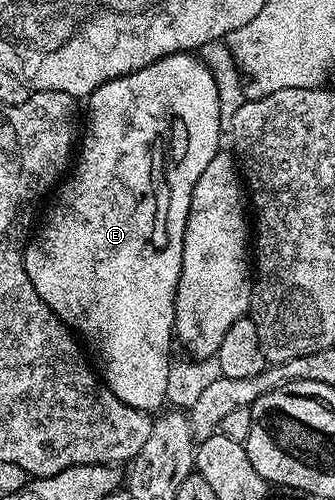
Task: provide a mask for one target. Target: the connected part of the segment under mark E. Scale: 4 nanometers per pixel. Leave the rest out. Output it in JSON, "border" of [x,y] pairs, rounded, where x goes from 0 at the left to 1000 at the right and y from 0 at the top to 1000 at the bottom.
{"border":[[[579,104],[510,106],[409,142],[376,146],[334,162],[316,162],[310,170],[269,186],[254,208],[260,208],[260,260],[251,266],[245,260],[242,288],[233,292],[218,336],[197,360],[173,372],[176,388],[167,390],[164,404],[155,406],[152,420],[143,422],[140,436],[128,442],[128,452],[122,452],[122,442],[113,456],[101,460],[99,472],[84,480],[69,502],[69,532],[87,550],[87,566],[99,566],[110,590],[134,598],[140,612],[188,640],[203,658],[233,668],[251,684],[260,680],[284,696],[284,714],[296,720],[290,738],[301,748],[304,768],[316,770],[325,782],[337,782],[337,790],[349,790],[361,806],[385,814],[430,822],[454,822],[451,818],[475,822],[490,816],[499,802],[499,768],[516,728],[510,682],[516,690],[522,592],[540,550],[552,446],[570,420],[576,374],[588,374],[588,358],[600,358],[600,342],[624,334],[636,310],[660,302],[654,264],[663,258],[669,264],[672,258],[672,244],[654,234],[648,166],[624,134]]]}

